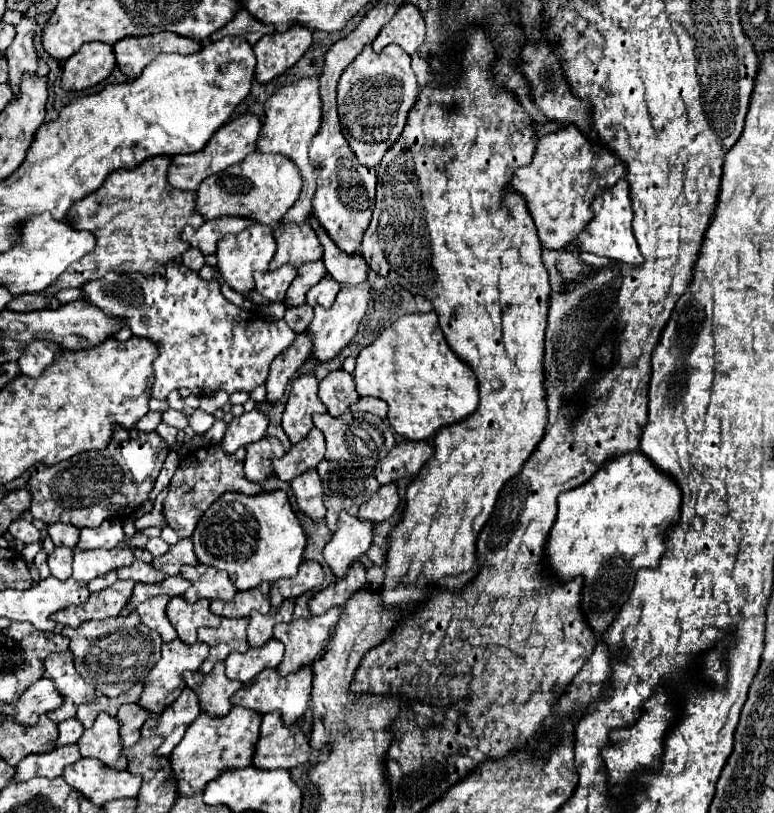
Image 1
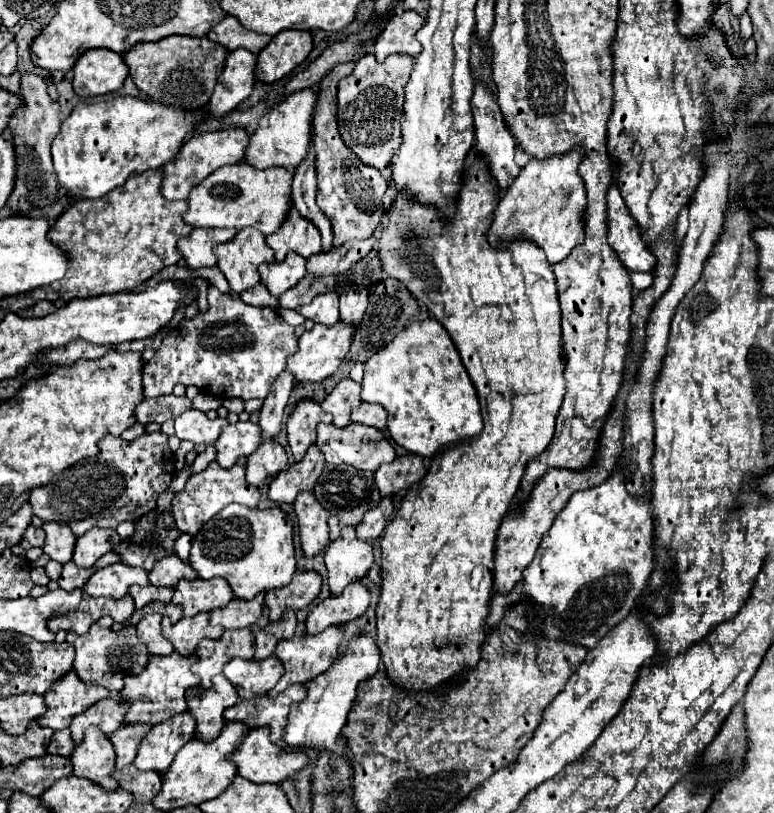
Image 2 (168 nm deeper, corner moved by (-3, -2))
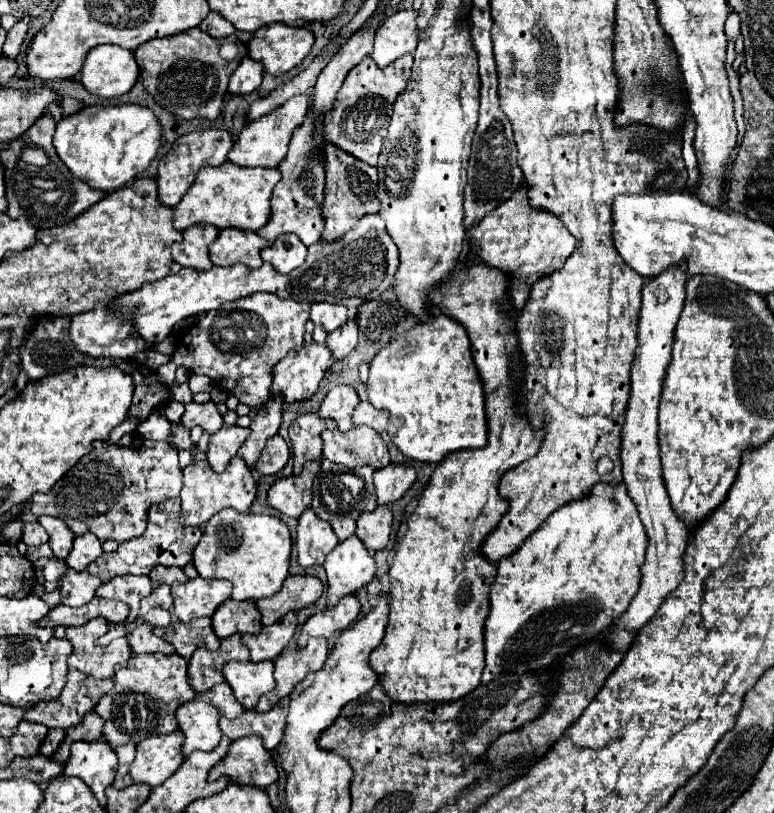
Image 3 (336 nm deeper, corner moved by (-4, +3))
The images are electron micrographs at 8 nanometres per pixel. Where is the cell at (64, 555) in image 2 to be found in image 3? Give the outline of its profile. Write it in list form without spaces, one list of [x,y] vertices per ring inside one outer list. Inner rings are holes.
[[[39,516],[39,524],[47,530],[49,534],[49,546],[53,550],[53,554],[61,560],[65,560],[71,552],[71,546],[73,546],[73,540],[75,540],[75,534],[67,528],[67,524],[59,518],[53,518],[53,516]]]

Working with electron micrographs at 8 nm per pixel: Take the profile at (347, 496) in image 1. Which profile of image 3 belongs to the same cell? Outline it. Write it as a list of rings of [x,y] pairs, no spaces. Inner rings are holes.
[[[323,462],[321,470],[315,476],[313,484],[313,504],[311,508],[315,514],[323,520],[327,520],[333,526],[333,532],[339,540],[349,538],[355,532],[355,522],[361,512],[371,512],[377,508],[375,488],[373,488],[373,470],[369,466],[363,466],[363,470],[341,470],[339,464]]]

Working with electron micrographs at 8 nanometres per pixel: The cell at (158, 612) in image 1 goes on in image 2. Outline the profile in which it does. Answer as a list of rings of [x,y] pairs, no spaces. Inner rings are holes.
[[[146,615],[146,619],[142,619],[136,625],[136,635],[142,639],[142,643],[146,643],[150,655],[170,655],[170,653],[174,653],[172,643],[162,639],[160,621],[162,621],[162,615]]]

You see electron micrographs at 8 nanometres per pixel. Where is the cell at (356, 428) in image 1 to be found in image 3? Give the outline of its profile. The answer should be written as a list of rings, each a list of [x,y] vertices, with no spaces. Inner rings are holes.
[[[353,426],[347,432],[323,430],[323,458],[347,468],[369,464],[373,468],[387,466],[389,450],[385,440],[371,426]]]

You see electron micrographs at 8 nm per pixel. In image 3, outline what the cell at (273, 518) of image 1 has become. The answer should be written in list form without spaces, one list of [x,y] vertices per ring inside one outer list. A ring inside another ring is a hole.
[[[223,508],[203,528],[203,536],[193,550],[193,564],[201,578],[225,578],[233,584],[233,600],[259,600],[273,596],[289,576],[291,534],[287,524],[275,516],[237,512]]]

